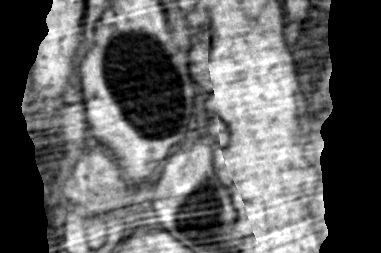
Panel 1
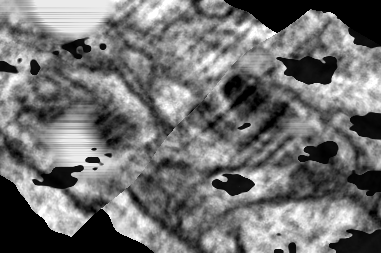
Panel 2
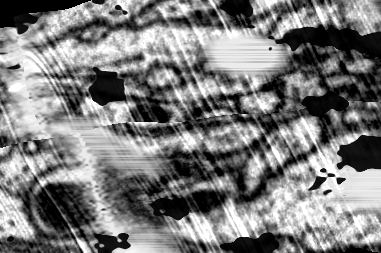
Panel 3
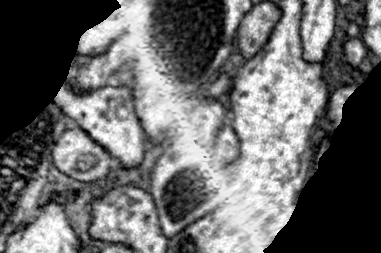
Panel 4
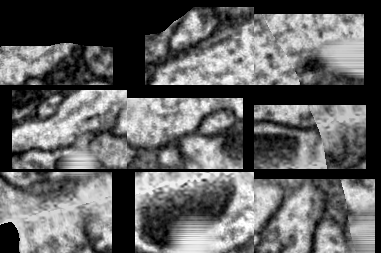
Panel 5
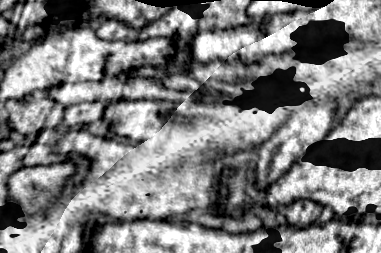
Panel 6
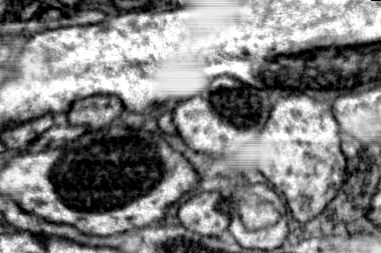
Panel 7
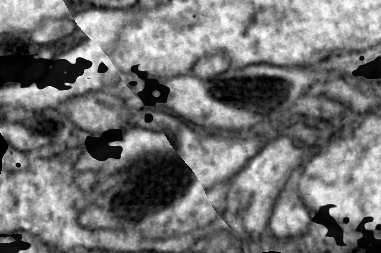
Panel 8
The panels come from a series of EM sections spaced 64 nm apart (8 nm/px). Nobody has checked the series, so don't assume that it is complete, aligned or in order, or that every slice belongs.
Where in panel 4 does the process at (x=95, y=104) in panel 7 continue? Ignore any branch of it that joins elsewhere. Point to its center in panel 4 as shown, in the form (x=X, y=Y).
(x=257, y=25)

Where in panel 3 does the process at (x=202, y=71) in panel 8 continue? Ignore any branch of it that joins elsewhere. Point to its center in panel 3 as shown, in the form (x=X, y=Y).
(x=160, y=77)

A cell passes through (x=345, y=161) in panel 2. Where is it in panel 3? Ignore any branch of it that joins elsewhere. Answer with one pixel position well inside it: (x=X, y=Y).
(x=264, y=104)

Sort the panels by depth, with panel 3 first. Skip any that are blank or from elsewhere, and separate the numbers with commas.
3, 6, 2, 8, 5, 4, 1, 7

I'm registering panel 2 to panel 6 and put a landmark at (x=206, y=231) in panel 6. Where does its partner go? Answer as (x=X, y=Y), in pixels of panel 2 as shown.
(x=128, y=196)

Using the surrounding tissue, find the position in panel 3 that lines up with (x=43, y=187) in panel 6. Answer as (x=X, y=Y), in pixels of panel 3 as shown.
(x=75, y=194)

